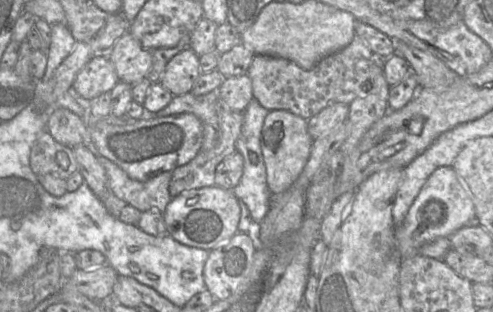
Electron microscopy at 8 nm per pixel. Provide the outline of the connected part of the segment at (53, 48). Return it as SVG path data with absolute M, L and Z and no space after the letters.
M66 24L51 25L51 42L46 51L47 66L41 80L48 80L62 61L72 52L77 41Z

